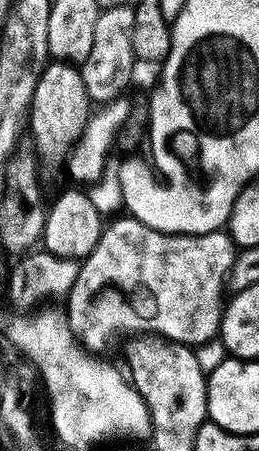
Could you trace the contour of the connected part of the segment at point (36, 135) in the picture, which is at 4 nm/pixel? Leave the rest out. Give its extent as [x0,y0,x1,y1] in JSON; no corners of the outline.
[30,61,90,159]

